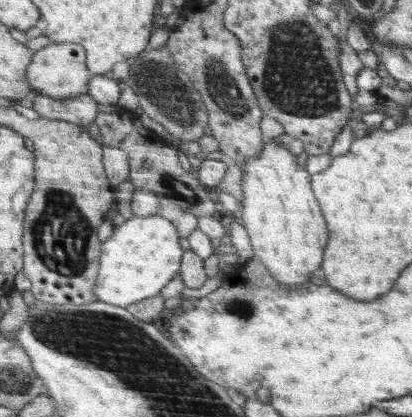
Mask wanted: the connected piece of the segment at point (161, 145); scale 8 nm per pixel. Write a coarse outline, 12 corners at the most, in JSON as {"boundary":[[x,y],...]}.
{"boundary":[[101,112],[102,142],[127,153],[131,183],[196,218],[216,198],[139,113]]}

